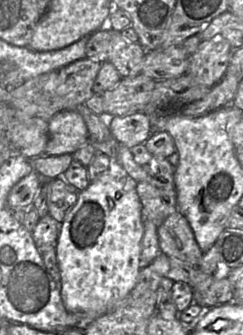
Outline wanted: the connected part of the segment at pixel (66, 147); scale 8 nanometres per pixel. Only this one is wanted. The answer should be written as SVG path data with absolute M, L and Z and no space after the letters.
M65 110L49 121L46 156L73 155L89 142L89 132L83 117L76 110Z

